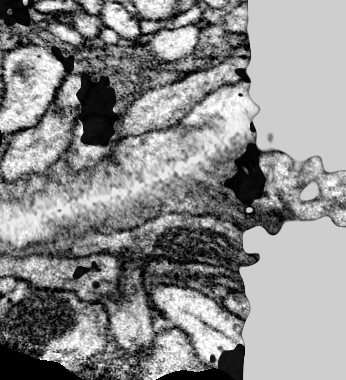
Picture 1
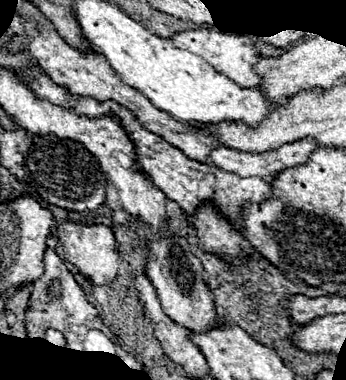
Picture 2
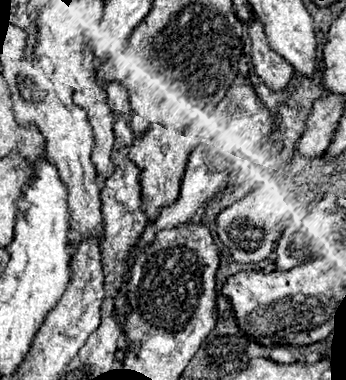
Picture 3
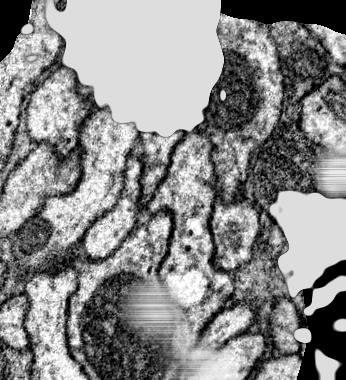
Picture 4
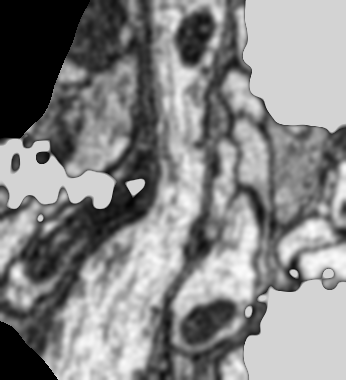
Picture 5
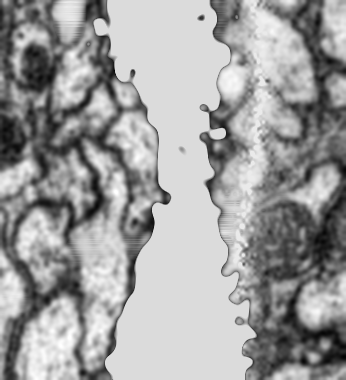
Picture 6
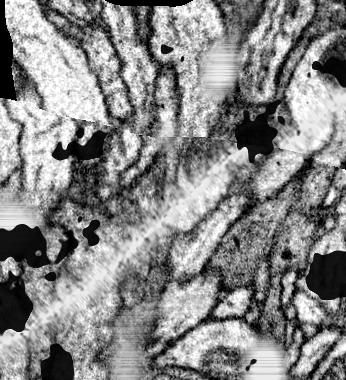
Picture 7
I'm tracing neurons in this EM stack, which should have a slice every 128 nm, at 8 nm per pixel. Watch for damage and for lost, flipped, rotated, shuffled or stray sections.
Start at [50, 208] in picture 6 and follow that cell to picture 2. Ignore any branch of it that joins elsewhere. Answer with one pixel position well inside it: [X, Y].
[233, 55]

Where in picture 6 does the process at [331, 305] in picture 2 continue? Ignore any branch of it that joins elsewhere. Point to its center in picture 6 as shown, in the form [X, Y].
[283, 121]

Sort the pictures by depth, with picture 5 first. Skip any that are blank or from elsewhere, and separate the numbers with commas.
5, 1, 7, 2, 3, 4, 6

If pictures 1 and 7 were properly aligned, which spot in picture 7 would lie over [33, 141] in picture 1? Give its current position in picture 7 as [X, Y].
[140, 344]

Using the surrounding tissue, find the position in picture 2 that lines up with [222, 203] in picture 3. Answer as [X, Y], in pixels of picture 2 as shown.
[126, 245]

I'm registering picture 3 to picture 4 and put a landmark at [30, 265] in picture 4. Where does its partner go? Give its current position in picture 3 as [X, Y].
[69, 74]

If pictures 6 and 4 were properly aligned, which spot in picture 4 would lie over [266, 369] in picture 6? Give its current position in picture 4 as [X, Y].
[318, 58]

